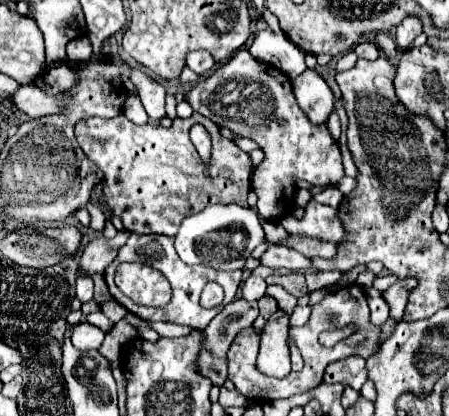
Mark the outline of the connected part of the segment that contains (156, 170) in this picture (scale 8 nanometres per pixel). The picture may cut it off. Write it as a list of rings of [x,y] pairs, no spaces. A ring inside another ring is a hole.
[[[122,113],[112,119],[90,117],[76,125],[76,141],[80,149],[84,149],[86,157],[94,161],[104,173],[104,181],[102,181],[104,201],[112,209],[112,213],[116,213],[122,219],[124,229],[128,231],[134,231],[134,233],[152,231],[158,235],[174,237],[178,233],[182,219],[186,219],[188,215],[194,215],[196,211],[202,211],[206,205],[212,205],[212,203],[236,203],[242,207],[248,205],[246,195],[250,191],[250,175],[252,175],[252,161],[248,153],[244,153],[234,141],[222,137],[218,131],[218,125],[200,113],[192,113],[192,117],[188,119],[176,117],[168,129],[156,123],[136,125],[128,121]],[[194,123],[202,123],[208,129],[208,133],[212,133],[212,157],[208,163],[204,163],[202,157],[198,157],[198,151],[194,149],[188,137],[188,131]]]

